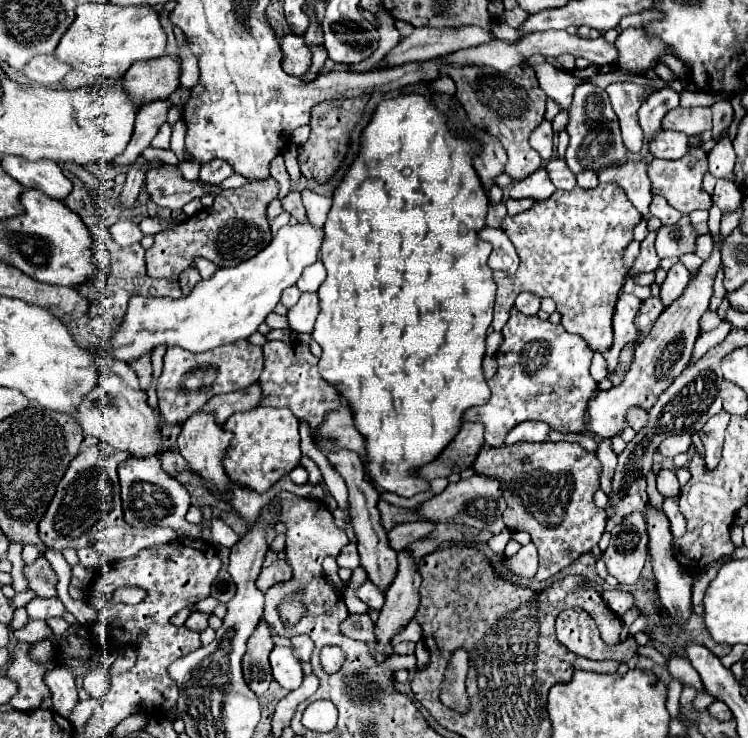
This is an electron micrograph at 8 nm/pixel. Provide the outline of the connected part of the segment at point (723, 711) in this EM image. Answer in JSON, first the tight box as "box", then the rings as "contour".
{"box":[708,701,732,721],"contour":[[[714,701],[714,703],[708,707],[708,713],[710,713],[712,717],[716,717],[718,721],[728,721],[728,719],[732,719],[732,711],[730,711],[728,705],[724,705],[722,701]]]}

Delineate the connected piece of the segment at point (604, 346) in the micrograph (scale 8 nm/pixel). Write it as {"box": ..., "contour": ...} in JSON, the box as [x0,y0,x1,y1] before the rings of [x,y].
{"box":[494,183,642,353],"contour":[[[600,183],[596,189],[588,189],[588,191],[586,191],[586,189],[580,189],[580,187],[574,187],[574,189],[570,189],[570,191],[560,191],[560,189],[556,189],[550,199],[538,201],[530,211],[524,211],[524,213],[514,215],[514,217],[508,217],[508,215],[506,215],[504,221],[502,221],[502,229],[506,231],[506,235],[510,237],[510,241],[512,241],[514,247],[516,247],[516,253],[520,255],[520,267],[518,267],[518,271],[516,271],[514,275],[494,275],[494,283],[498,285],[498,291],[496,291],[496,305],[494,305],[494,319],[502,317],[502,313],[504,313],[506,289],[528,289],[530,293],[536,293],[536,295],[540,295],[540,297],[552,297],[554,303],[556,303],[558,313],[562,315],[562,321],[560,321],[562,327],[564,327],[568,333],[580,335],[580,337],[588,343],[588,347],[590,347],[592,351],[606,353],[606,351],[612,347],[612,313],[614,313],[614,309],[616,309],[618,293],[620,293],[624,281],[628,279],[628,267],[626,267],[624,261],[622,261],[622,253],[624,253],[624,249],[634,241],[632,231],[634,231],[634,227],[636,227],[640,221],[642,221],[642,215],[640,215],[638,209],[628,201],[626,193],[624,193],[620,187],[610,185],[610,183]]]}

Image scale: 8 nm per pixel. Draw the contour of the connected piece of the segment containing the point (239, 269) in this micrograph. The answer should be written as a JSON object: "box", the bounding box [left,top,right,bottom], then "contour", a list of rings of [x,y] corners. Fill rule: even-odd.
{"box":[106,221,324,363],"contour":[[[310,221],[284,225],[256,257],[236,267],[218,269],[210,279],[200,281],[188,297],[132,297],[120,329],[116,329],[114,339],[106,347],[116,359],[130,363],[158,345],[178,345],[192,353],[202,353],[224,343],[248,339],[266,315],[274,311],[282,291],[296,285],[304,267],[318,261],[322,239],[324,229],[314,227]]]}

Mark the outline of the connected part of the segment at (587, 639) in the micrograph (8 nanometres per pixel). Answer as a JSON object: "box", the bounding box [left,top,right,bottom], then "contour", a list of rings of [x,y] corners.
{"box":[556,609,636,661],"contour":[[[582,609],[562,611],[556,619],[556,633],[562,645],[566,645],[572,653],[588,659],[628,661],[632,655],[636,655],[634,637],[628,637],[622,645],[604,645],[592,617]]]}

